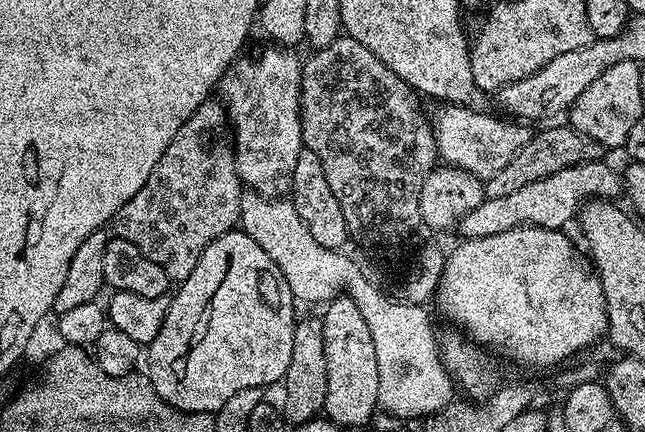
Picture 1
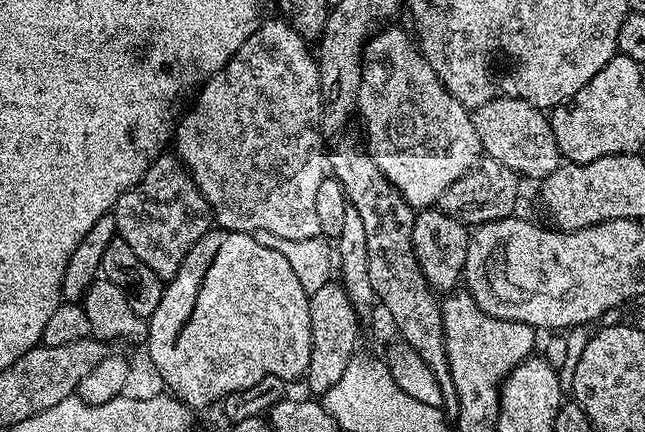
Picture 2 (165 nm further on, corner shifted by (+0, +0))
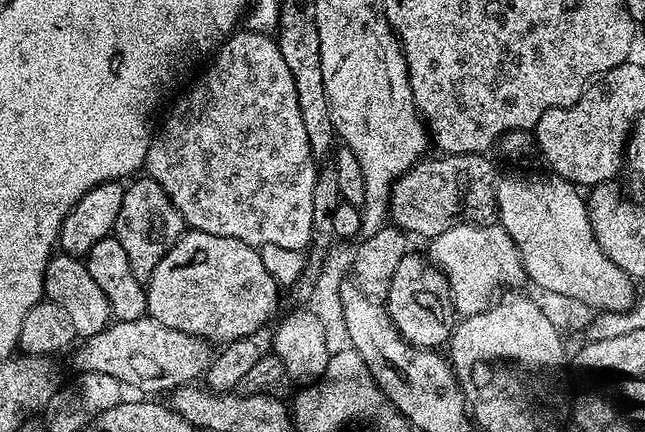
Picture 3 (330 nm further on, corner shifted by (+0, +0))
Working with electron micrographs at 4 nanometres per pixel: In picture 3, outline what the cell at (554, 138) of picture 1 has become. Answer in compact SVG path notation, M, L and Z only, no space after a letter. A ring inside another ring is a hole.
M471 152L457 156L441 155L440 160L421 159L409 172L402 174L392 186L388 196L388 216L395 227L411 234L413 237L431 238L442 234L448 228L459 224L487 224L496 216L496 181L498 171L488 161L487 155Z

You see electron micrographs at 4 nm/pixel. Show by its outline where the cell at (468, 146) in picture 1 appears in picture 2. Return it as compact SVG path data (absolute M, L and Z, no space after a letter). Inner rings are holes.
M384 26L364 47L362 86L358 90L356 106L358 116L364 119L364 136L368 139L366 151L378 170L400 192L413 210L431 208L443 196L445 190L458 178L475 168L482 156L480 139L472 125L469 109L463 108L444 89L438 74L426 62L414 43L400 28Z

